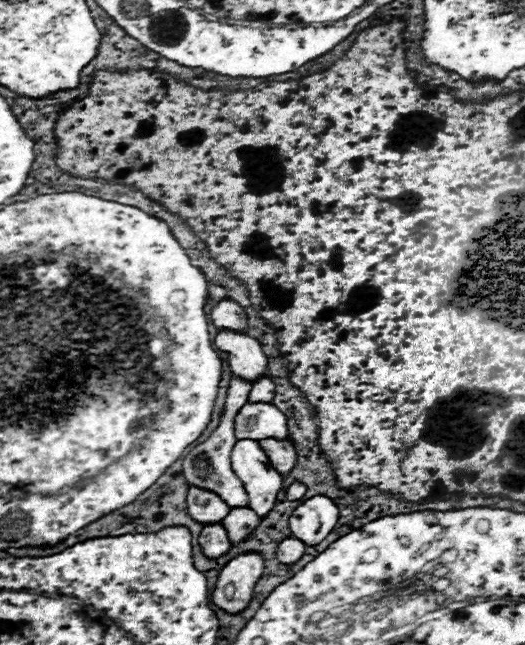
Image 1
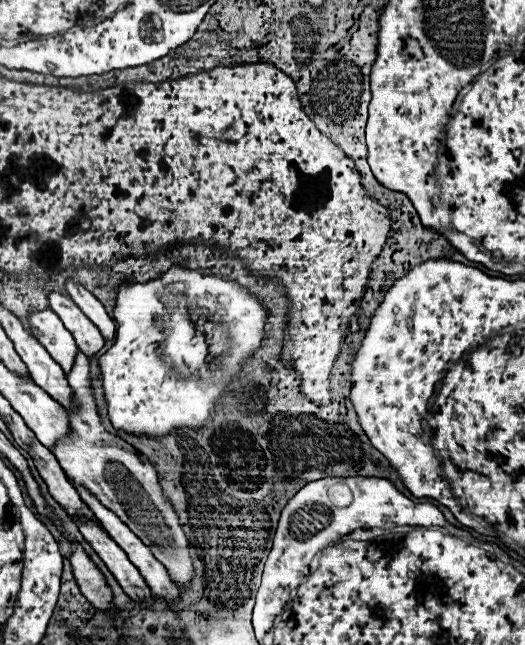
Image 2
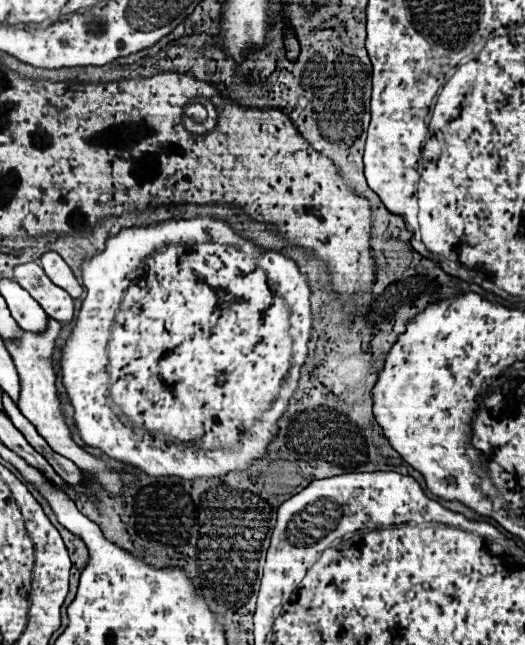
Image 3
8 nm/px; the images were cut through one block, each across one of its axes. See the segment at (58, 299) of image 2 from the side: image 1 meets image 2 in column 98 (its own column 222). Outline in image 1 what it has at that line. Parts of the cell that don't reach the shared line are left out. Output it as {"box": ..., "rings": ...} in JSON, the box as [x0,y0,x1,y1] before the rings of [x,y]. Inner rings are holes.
{"box":[214,330,268,384],"rings":[[[220,330],[214,342],[220,350],[228,354],[226,360],[238,378],[252,384],[262,374],[268,374],[268,358],[258,340],[246,334],[234,334],[228,330]]]}

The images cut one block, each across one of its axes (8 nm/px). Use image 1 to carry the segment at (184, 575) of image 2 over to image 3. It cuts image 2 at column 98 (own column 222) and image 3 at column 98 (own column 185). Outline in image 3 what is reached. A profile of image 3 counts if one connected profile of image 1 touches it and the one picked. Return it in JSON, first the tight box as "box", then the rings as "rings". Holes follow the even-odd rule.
{"box":[4,318,122,492],"rings":[[[48,318],[46,330],[42,334],[34,334],[34,332],[22,332],[22,336],[18,340],[4,340],[14,366],[18,370],[20,376],[20,398],[18,398],[18,408],[20,412],[36,426],[36,430],[42,434],[42,438],[50,444],[50,448],[58,454],[62,454],[64,458],[72,460],[80,470],[90,470],[92,474],[96,474],[96,478],[102,482],[102,486],[110,492],[116,492],[122,488],[120,482],[120,474],[118,472],[108,472],[104,468],[102,458],[94,458],[90,456],[84,448],[76,446],[72,436],[70,436],[70,428],[64,424],[64,414],[60,410],[60,394],[56,392],[56,372],[54,372],[54,360],[52,360],[52,350],[54,350],[54,340],[60,332],[60,322],[56,322],[54,318]]]}

